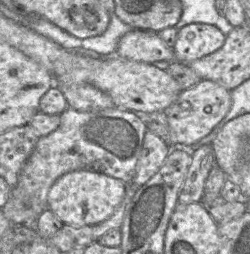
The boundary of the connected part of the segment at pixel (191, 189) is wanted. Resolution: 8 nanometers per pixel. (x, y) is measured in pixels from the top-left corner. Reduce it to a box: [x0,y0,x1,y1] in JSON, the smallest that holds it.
[178,144,215,204]

